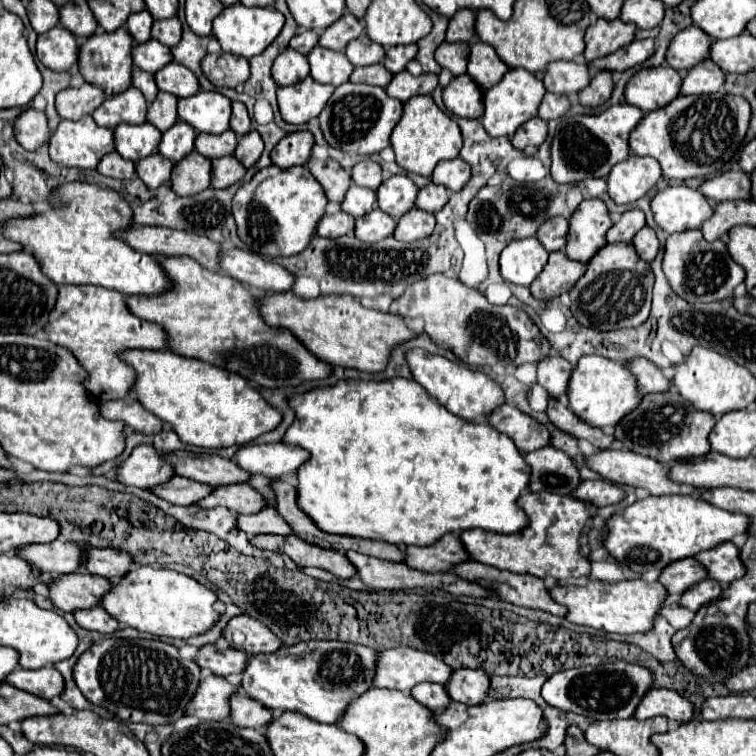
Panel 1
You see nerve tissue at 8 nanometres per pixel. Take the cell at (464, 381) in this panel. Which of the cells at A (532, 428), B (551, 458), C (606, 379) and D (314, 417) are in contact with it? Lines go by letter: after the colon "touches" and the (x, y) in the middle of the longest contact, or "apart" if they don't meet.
A: touches (493, 410)
B: apart
C: apart
D: touches (442, 404)

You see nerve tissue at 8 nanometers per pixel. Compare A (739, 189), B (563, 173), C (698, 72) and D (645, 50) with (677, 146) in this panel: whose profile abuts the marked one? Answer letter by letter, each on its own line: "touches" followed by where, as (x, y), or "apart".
A: touches (709, 177)
B: touches (631, 132)
C: touches (702, 94)
D: apart

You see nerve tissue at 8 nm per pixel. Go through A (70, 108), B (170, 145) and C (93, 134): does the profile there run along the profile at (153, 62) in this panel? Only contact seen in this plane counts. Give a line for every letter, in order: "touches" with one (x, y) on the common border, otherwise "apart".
A: apart
B: apart
C: apart

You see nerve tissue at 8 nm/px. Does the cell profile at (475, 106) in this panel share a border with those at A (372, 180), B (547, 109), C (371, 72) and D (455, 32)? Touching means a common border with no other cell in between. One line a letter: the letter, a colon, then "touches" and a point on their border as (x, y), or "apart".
A: apart
B: apart
C: apart
D: apart

